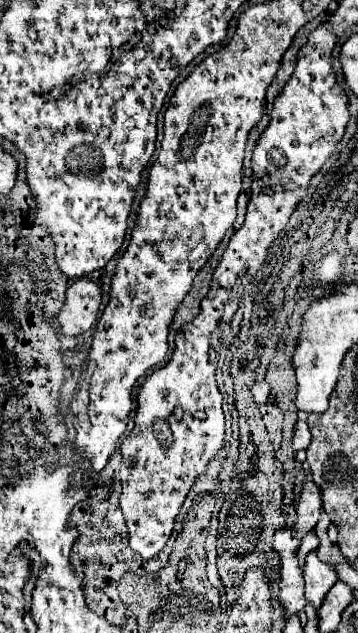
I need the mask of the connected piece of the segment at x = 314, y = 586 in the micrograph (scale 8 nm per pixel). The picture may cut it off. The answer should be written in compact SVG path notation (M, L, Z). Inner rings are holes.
M313 550L313 552L307 554L303 578L305 578L305 598L315 608L315 616L317 616L317 610L321 608L321 602L325 600L325 594L337 582L337 574L331 566L323 564Z

